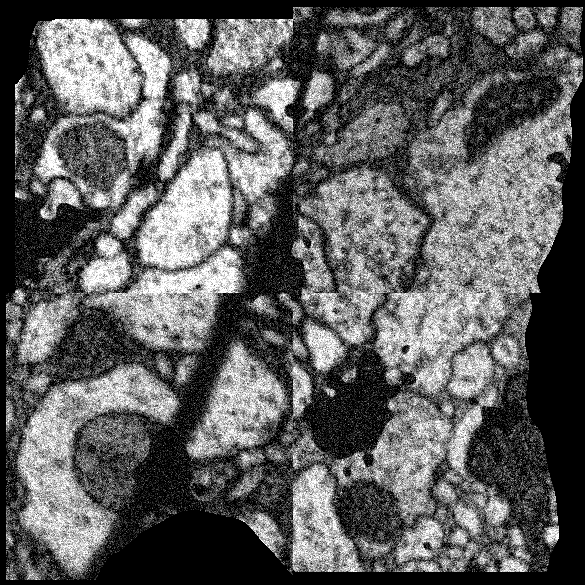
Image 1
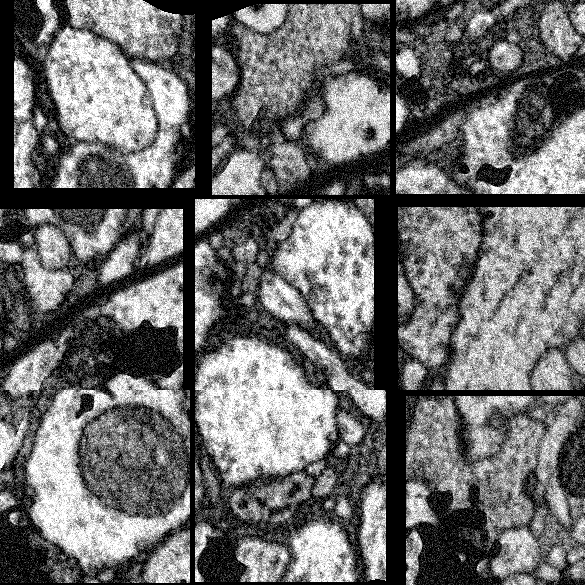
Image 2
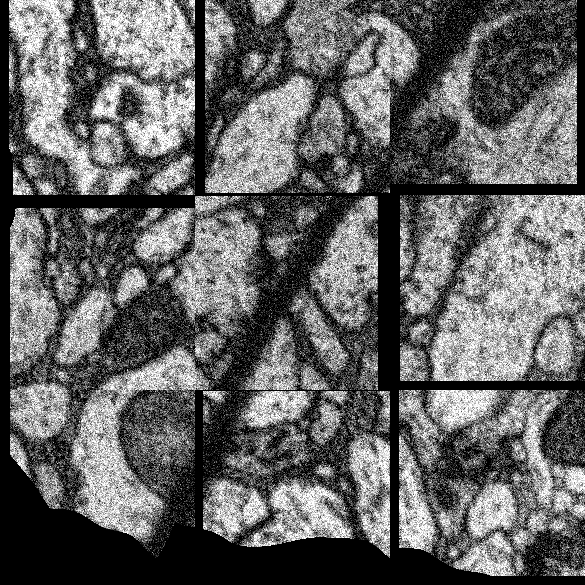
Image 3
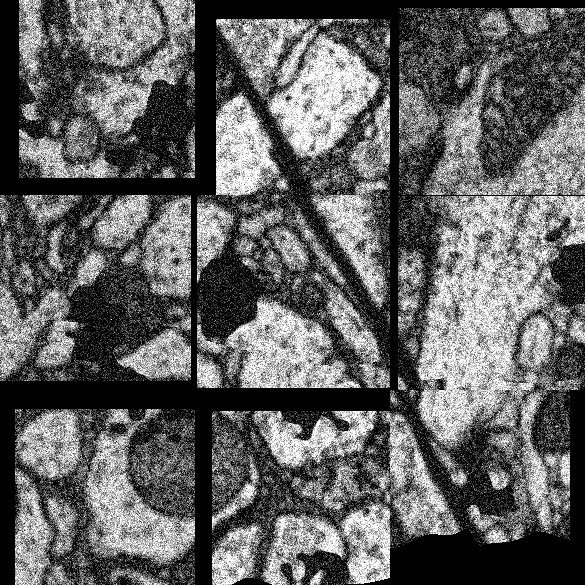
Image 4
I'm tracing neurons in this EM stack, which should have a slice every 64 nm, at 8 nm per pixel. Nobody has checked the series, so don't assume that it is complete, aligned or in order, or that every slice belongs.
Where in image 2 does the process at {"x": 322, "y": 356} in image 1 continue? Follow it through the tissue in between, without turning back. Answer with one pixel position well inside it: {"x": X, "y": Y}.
{"x": 413, "y": 376}

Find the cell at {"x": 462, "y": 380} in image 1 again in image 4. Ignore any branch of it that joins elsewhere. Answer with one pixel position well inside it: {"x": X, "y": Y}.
{"x": 536, "y": 340}

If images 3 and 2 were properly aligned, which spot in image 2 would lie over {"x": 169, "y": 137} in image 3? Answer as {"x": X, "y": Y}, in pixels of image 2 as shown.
{"x": 108, "y": 232}

